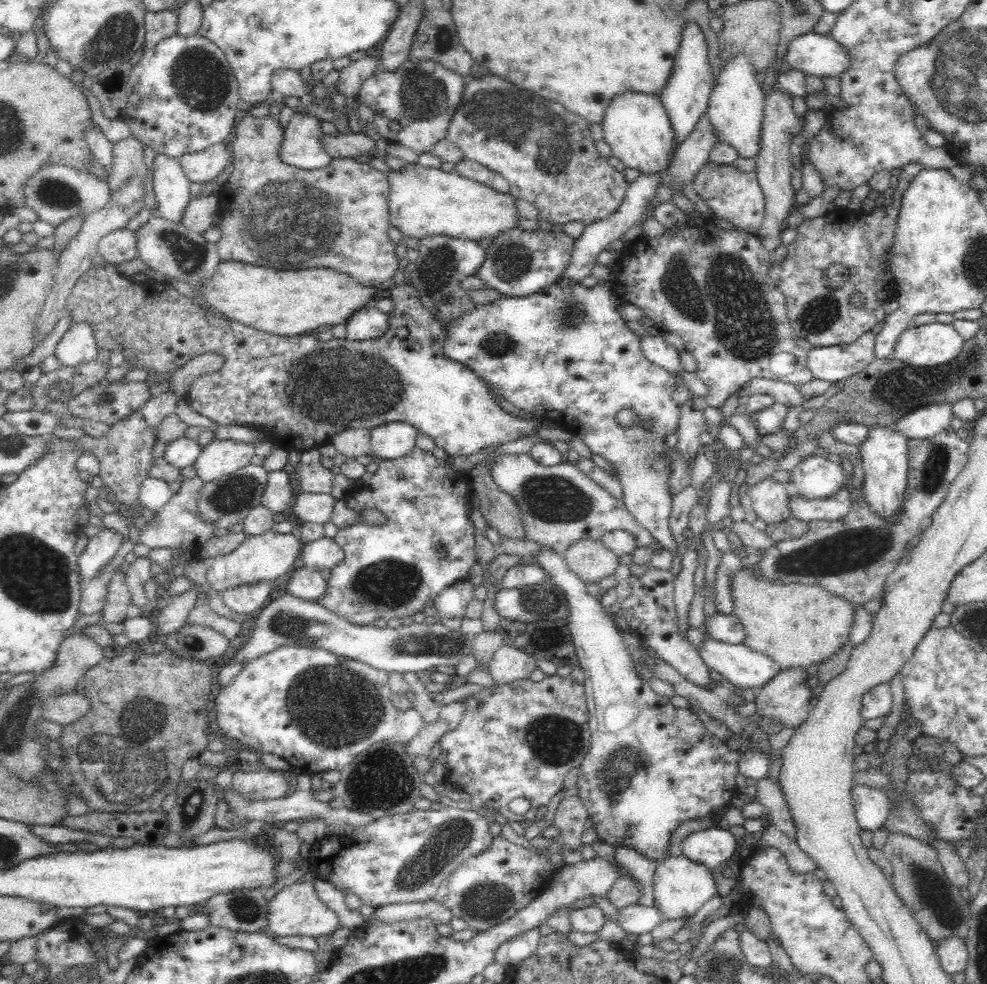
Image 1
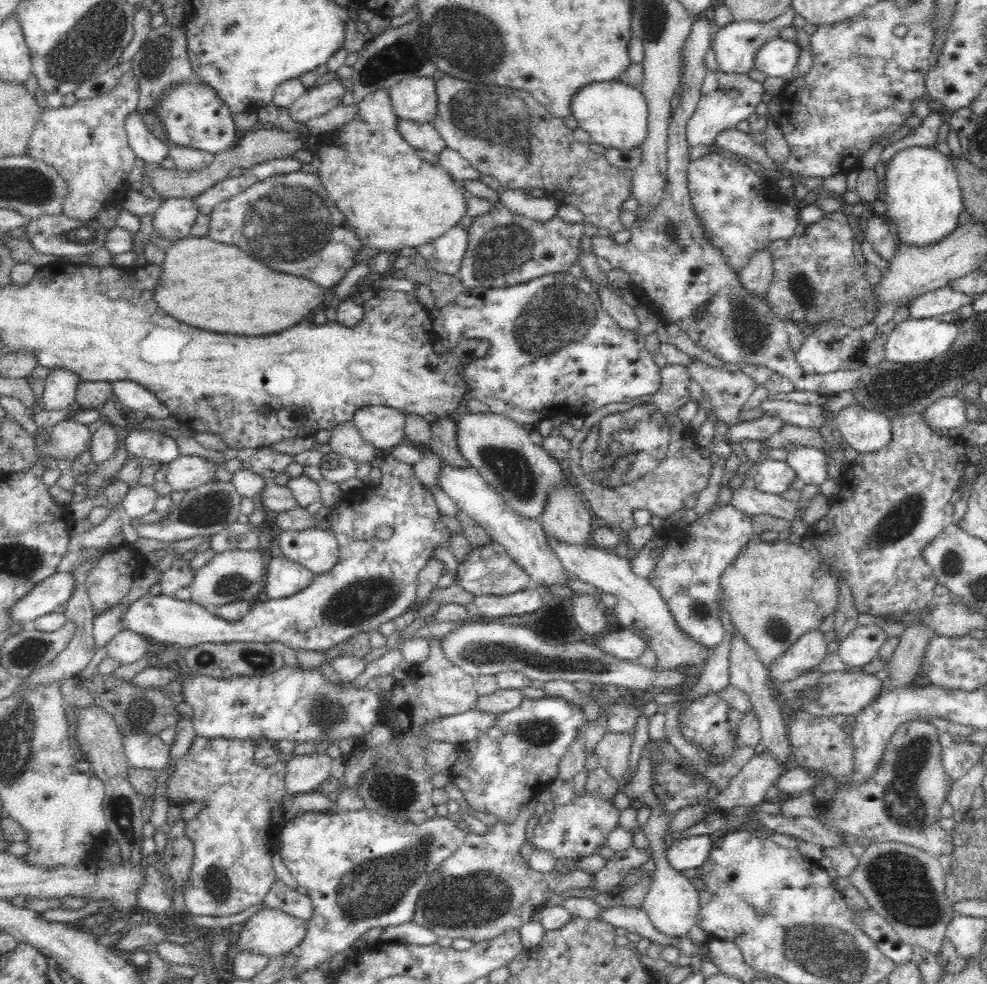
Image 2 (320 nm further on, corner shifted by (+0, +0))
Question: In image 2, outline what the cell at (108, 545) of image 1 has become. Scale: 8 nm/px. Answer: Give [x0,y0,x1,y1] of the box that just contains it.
[8,572,74,628]

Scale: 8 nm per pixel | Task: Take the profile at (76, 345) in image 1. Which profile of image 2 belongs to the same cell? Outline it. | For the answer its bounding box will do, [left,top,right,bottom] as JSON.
[42,367,81,411]

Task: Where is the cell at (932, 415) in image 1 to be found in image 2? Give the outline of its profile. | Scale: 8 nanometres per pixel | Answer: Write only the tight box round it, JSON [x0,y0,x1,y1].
[923,396,968,429]

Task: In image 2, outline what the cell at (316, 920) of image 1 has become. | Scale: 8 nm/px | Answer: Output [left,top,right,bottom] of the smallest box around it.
[235,909,304,960]

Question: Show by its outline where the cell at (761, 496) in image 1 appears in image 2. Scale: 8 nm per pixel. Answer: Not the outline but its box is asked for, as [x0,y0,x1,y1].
[755,458,797,494]

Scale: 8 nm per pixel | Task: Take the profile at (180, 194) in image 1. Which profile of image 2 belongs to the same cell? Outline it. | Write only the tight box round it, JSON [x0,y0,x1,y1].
[124,110,170,165]

